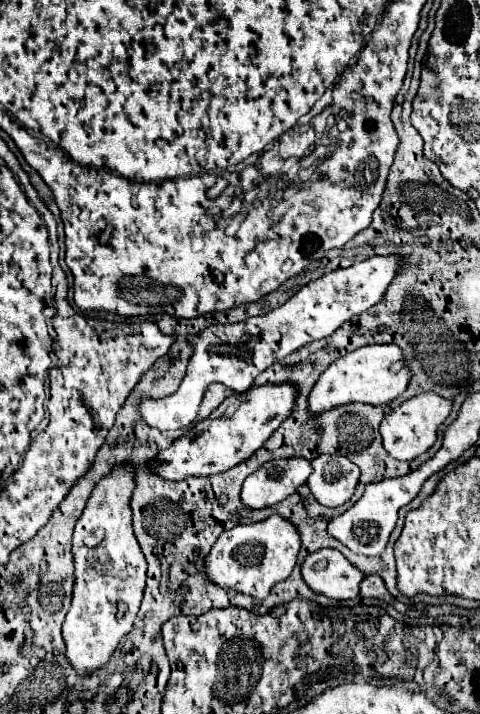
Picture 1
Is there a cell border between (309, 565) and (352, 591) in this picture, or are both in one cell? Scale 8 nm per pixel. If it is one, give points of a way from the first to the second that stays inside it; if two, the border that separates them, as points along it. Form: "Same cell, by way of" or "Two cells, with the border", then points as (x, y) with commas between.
Same cell, by way of (314, 578)

